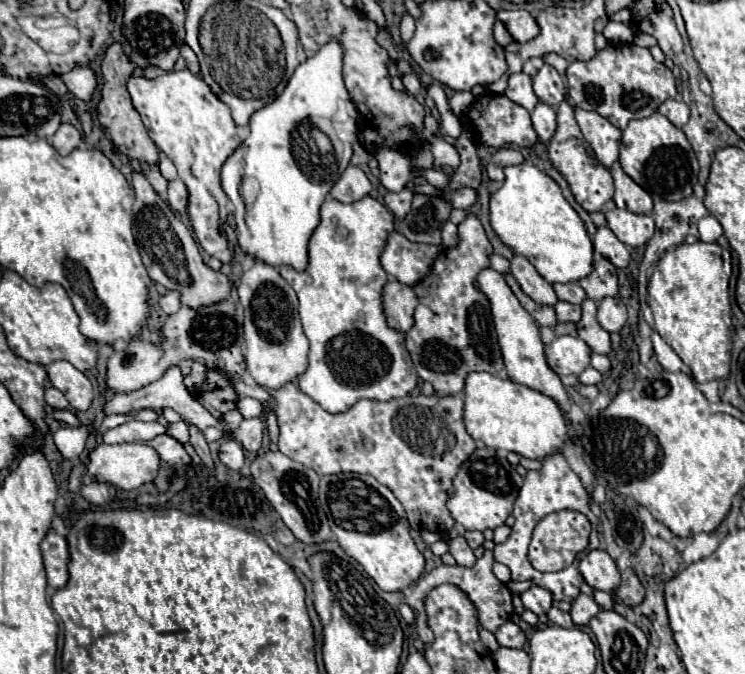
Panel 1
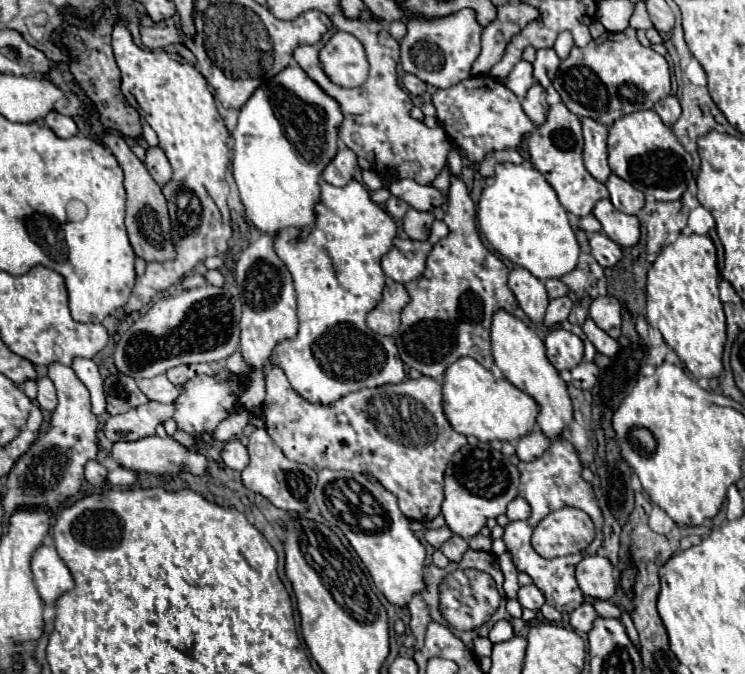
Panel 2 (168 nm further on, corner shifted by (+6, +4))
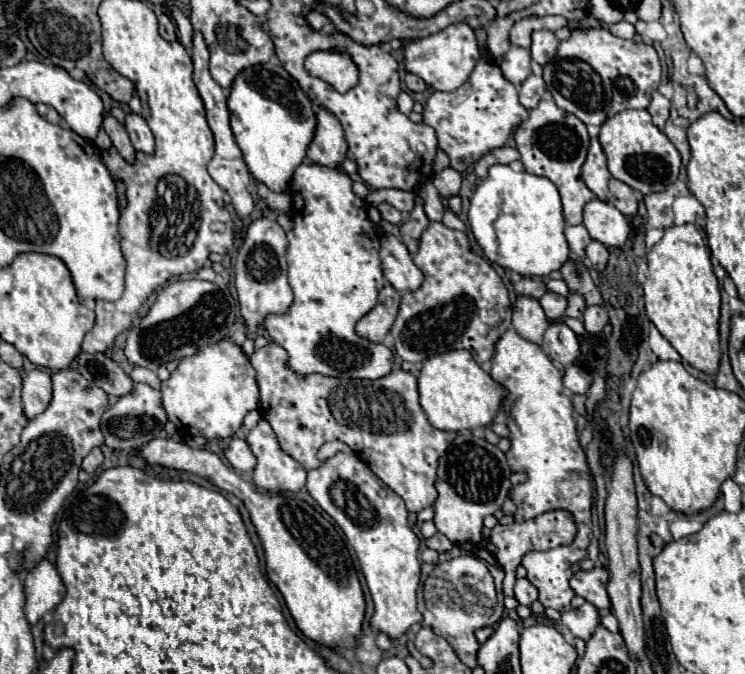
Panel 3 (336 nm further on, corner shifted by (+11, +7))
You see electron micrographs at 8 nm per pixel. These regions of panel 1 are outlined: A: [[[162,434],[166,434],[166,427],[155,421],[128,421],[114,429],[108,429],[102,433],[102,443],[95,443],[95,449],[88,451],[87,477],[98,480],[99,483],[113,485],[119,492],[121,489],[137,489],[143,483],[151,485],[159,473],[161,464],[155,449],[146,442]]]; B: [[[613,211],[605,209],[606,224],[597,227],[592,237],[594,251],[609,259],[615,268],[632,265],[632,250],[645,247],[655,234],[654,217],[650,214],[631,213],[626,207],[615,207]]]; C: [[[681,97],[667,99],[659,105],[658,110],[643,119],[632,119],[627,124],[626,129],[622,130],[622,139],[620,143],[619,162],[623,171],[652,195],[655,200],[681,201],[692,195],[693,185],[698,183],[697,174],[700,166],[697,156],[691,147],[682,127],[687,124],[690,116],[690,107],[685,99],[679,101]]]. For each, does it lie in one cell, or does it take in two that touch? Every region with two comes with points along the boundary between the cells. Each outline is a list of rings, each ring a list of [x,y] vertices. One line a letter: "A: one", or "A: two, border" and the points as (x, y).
A: two, border (145, 442), (123, 442), (101, 443)
B: two, border (605, 225), (618, 238), (631, 250)
C: two, border (658, 109), (676, 126), (681, 128)

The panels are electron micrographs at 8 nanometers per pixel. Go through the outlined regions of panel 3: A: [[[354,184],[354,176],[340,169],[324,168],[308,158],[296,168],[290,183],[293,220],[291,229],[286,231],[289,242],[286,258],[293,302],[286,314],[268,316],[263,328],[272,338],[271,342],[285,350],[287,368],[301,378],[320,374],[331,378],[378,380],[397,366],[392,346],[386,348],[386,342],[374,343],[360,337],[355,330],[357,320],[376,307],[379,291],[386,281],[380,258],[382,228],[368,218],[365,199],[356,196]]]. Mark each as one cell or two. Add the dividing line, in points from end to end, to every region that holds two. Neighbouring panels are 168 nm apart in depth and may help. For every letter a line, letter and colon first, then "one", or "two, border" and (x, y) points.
A: one

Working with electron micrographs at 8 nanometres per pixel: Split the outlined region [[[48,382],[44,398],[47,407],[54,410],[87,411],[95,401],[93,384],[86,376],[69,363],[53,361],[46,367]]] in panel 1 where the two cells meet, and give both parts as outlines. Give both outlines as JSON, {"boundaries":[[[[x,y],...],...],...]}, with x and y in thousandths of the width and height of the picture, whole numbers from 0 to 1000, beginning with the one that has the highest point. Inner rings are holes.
{"boundaries":[[[[71,536],[62,545],[67,573],[79,577],[90,591],[98,610],[117,610],[128,595],[129,583],[125,570],[115,558],[93,539],[93,536]]],[[[63,571],[60,585],[60,599],[63,604],[72,605],[72,608],[94,608],[94,599],[90,591],[74,574]]]]}

